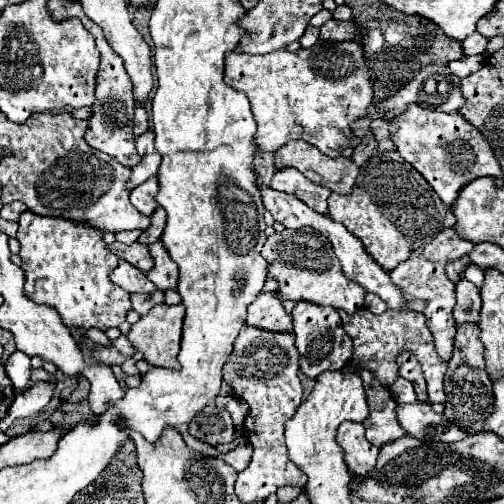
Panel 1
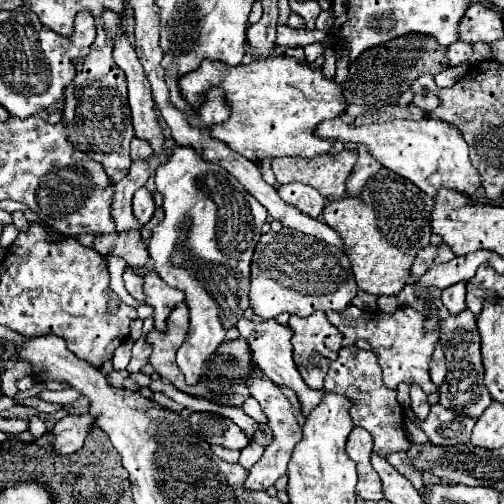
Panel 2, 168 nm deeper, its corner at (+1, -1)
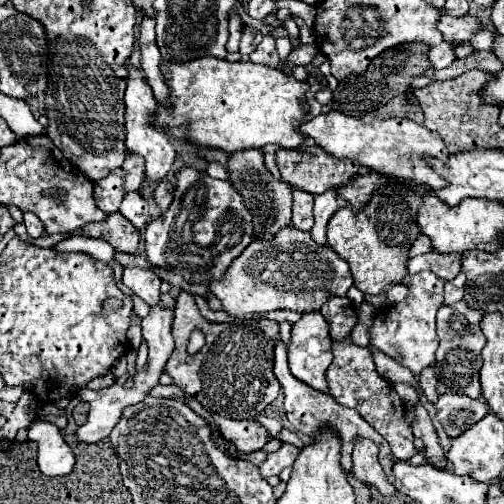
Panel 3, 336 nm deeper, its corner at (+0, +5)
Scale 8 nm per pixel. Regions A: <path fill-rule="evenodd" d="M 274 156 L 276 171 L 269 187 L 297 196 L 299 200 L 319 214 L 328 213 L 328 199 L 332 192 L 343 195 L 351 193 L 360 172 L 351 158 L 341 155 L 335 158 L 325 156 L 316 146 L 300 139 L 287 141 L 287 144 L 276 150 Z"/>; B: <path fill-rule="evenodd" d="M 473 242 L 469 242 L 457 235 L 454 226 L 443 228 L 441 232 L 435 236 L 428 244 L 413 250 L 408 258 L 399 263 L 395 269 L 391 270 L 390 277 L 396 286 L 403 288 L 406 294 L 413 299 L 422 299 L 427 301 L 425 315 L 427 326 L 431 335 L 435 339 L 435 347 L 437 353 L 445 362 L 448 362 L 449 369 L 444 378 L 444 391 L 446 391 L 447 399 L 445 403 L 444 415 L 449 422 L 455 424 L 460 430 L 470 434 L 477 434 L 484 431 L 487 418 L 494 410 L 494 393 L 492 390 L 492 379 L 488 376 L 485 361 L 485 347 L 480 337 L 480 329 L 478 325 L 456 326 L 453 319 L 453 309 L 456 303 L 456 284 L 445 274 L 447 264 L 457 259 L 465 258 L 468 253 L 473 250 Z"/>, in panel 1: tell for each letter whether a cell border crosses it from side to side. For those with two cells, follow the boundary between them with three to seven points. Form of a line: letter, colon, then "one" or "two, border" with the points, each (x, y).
A: two, border (276, 169), (284, 166), (295, 167), (315, 183), (332, 191)
B: two, border (456, 326), (453, 347), (448, 362)

